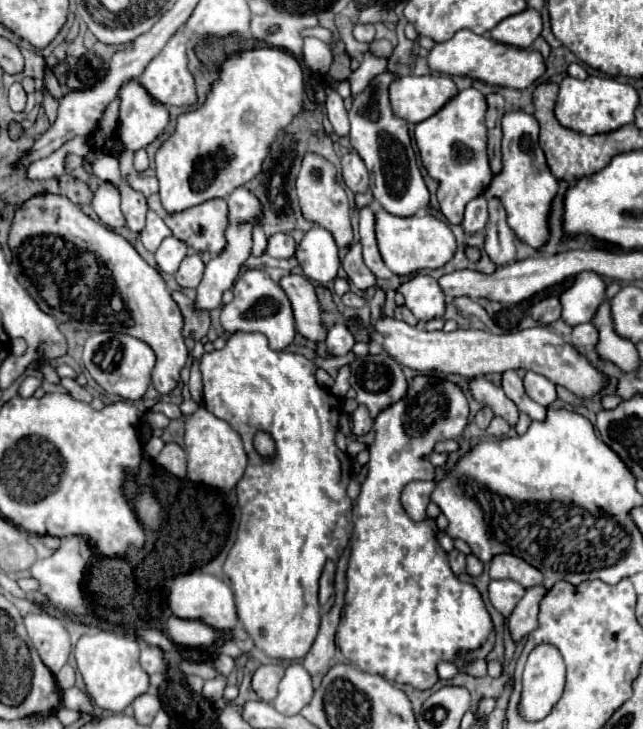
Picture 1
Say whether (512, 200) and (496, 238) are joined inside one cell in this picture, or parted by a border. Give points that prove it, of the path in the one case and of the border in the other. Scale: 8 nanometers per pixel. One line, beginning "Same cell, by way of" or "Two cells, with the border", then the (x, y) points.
Two cells, with the border (488, 200), (492, 198), (501, 200), (506, 211), (508, 226), (516, 235), (518, 243)

